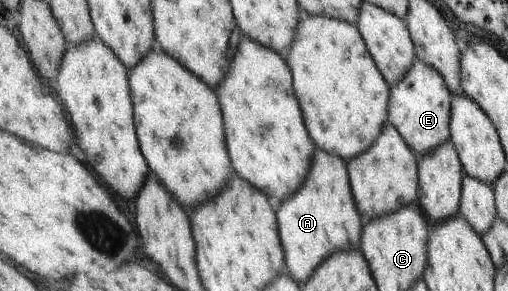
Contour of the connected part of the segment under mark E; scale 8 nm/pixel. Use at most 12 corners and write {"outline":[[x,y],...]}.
{"outline":[[417,58],[389,122],[419,158],[451,141],[453,95]]}

